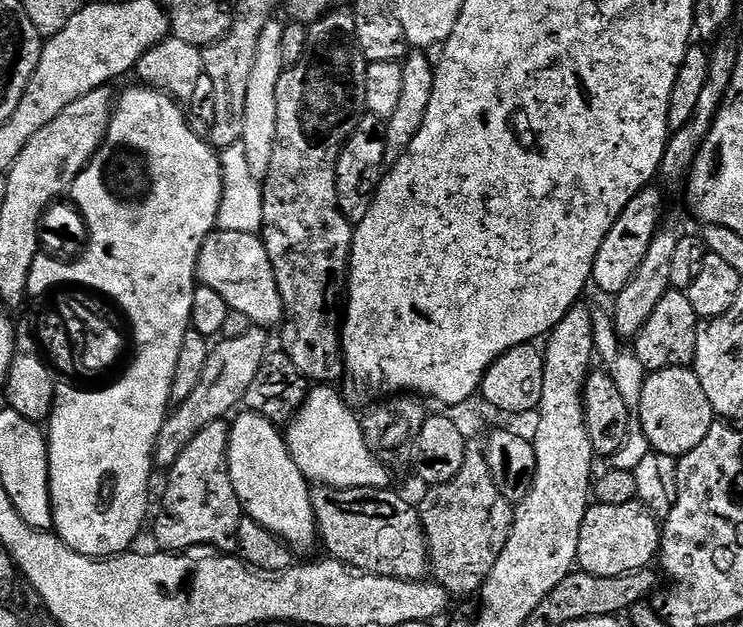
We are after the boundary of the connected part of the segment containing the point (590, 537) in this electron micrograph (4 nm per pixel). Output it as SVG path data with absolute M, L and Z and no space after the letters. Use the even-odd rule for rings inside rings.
M636 500L622 506L593 503L582 518L582 534L578 534L579 571L610 578L649 567L660 555L661 531L661 521Z

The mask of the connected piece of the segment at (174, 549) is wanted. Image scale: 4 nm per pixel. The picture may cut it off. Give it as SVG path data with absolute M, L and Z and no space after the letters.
M227 419L206 426L194 434L190 446L178 454L178 462L167 469L168 485L164 488L164 501L156 516L152 532L156 535L157 549L173 554L196 550L199 544L209 544L209 549L228 554L236 548L236 535L242 519L240 499L230 482L228 473Z

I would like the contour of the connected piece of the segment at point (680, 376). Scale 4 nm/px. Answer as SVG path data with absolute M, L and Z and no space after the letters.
M691 367L667 368L646 376L638 421L653 453L664 458L679 458L694 450L694 446L706 438L714 423L714 413L710 398L706 398L702 390L702 382L698 382Z

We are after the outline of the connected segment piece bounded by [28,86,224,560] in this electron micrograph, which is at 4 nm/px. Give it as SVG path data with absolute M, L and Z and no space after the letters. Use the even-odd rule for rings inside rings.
M135 86L136 88L128 88L115 101L112 109L112 117L108 123L108 129L104 135L104 141L100 143L100 149L92 155L92 161L83 168L78 174L78 178L72 183L70 189L70 200L80 200L80 208L84 208L84 216L88 216L88 224L92 224L92 252L88 252L88 260L84 260L84 264L76 264L76 268L60 268L60 264L48 264L48 260L36 260L34 266L30 266L30 282L28 283L28 296L36 297L39 292L45 292L48 284L57 284L60 280L84 280L84 284L96 284L96 288L104 288L104 292L112 292L112 296L120 296L120 304L124 304L124 308L128 308L128 312L132 312L132 320L136 320L136 336L140 336L140 360L136 360L136 368L132 368L132 376L128 376L128 380L124 380L124 384L120 384L120 388L109 384L106 388L97 388L93 391L87 392L81 388L71 388L65 384L59 385L56 389L56 397L54 398L54 406L52 407L52 414L46 421L46 435L48 437L48 465L50 466L50 498L52 499L52 528L56 535L62 538L62 542L66 542L66 546L70 546L70 550L74 550L83 556L89 556L92 560L103 560L110 556L122 556L125 552L133 547L132 544L140 536L140 527L144 524L144 519L148 516L148 487L152 484L152 472L154 473L154 457L156 455L156 439L162 430L164 421L170 411L170 401L172 398L172 379L174 378L174 370L178 366L178 350L182 350L182 338L186 338L186 334L190 331L192 323L192 307L194 306L194 294L198 287L196 279L196 267L198 266L198 254L202 250L202 246L206 242L206 238L211 232L217 231L218 225L216 219L218 218L218 206L222 200L222 186L224 179L222 178L222 170L220 169L220 158L217 149L213 148L211 143L203 135L200 136L194 129L188 125L188 120L184 117L184 112L179 103L173 102L171 97L157 92L154 88L147 86ZM110 488L112 488L112 497L109 498L108 504L103 504L100 501L100 496L104 495Z

